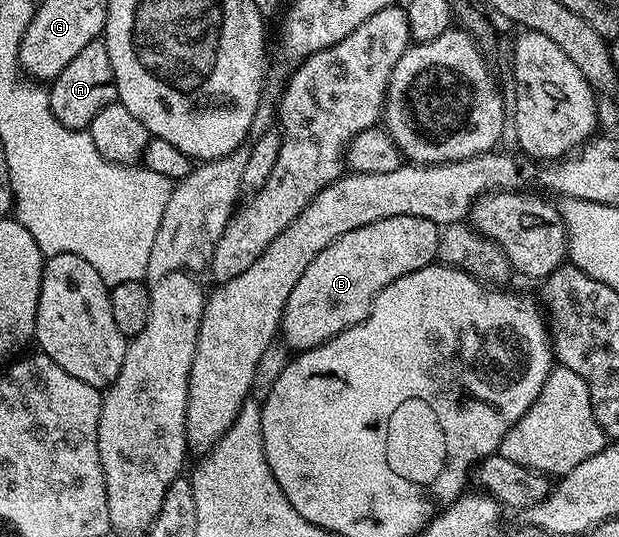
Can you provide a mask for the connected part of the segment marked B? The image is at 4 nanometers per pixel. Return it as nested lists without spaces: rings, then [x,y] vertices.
[[[388,216],[388,220],[376,220],[376,224],[364,224],[364,228],[356,228],[352,232],[344,232],[340,240],[328,244],[308,268],[304,268],[304,276],[292,288],[292,296],[288,296],[288,304],[282,310],[281,337],[291,351],[311,350],[313,346],[324,344],[335,338],[348,327],[356,325],[370,315],[376,296],[388,288],[388,284],[401,282],[404,276],[417,274],[420,268],[431,265],[438,256],[438,231],[440,227],[432,220],[424,220],[420,216]]]

